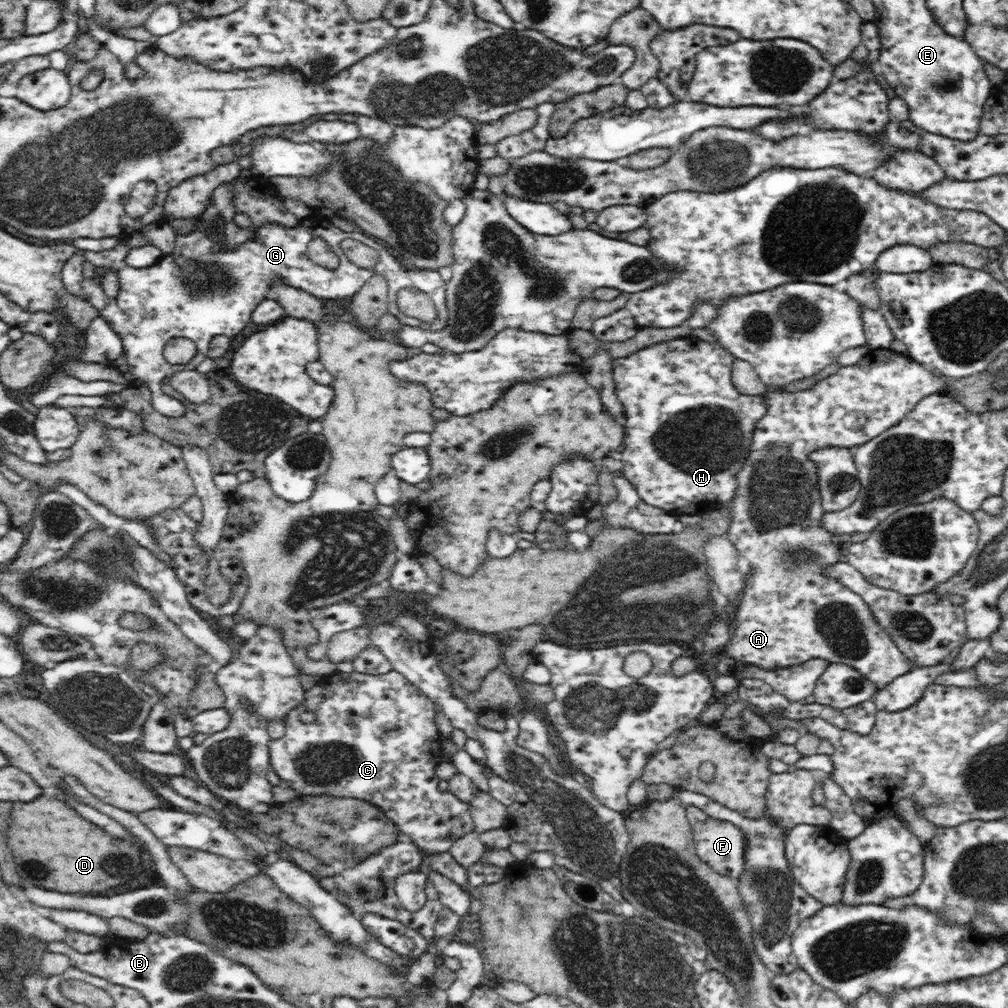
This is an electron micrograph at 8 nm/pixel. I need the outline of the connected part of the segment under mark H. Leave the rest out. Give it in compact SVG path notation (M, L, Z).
M681 337L680 339L667 340L646 346L625 357L609 358L610 372L612 372L614 392L624 410L624 443L623 449L618 452L617 458L620 459L624 468L620 471L638 491L641 500L648 505L662 508L672 516L678 515L702 515L714 511L724 503L728 503L736 492L736 472L742 468L744 456L748 456L748 448L751 447L752 436L755 430L754 424L758 422L760 416L767 412L765 400L762 396L743 396L739 394L731 380L732 358L727 348L724 348L717 341L706 342L697 337Z

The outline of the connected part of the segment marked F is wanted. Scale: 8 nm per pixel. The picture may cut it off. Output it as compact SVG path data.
M688 805L685 807L686 816L691 826L695 852L701 861L708 864L714 871L723 876L738 879L744 871L744 835L732 823L713 819L704 814L698 807Z

